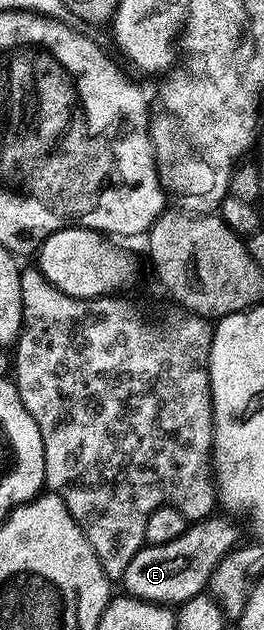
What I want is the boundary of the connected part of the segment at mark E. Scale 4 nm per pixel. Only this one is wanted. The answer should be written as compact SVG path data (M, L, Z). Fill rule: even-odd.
M211 515L205 521L193 522L184 531L184 535L180 535L180 539L172 539L172 543L143 544L142 550L122 572L120 584L126 588L123 590L129 596L167 607L177 607L203 592L209 586L210 575L216 563L240 541L238 529L234 526L237 524L225 516L218 516Z

